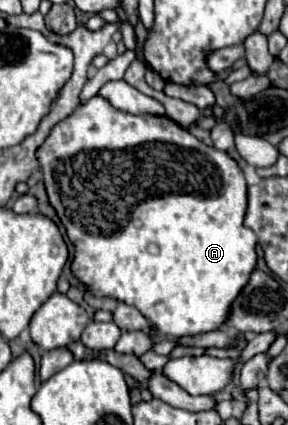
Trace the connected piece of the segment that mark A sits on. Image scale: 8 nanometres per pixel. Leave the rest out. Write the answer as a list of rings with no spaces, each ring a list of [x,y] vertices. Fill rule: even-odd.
[[[93,96],[91,100],[81,104],[71,116],[67,116],[63,122],[57,122],[51,134],[47,136],[47,140],[37,148],[35,154],[43,172],[43,182],[45,182],[49,204],[53,206],[59,220],[63,222],[67,236],[75,248],[75,256],[71,260],[71,272],[81,284],[89,288],[91,294],[99,298],[103,296],[115,298],[119,302],[139,308],[139,312],[161,334],[173,336],[173,338],[201,334],[201,332],[209,332],[209,330],[223,326],[223,322],[227,320],[227,306],[231,306],[231,302],[235,300],[235,294],[239,294],[239,290],[247,284],[247,278],[257,262],[257,256],[255,256],[257,234],[243,224],[245,210],[247,210],[247,182],[239,164],[227,152],[221,152],[213,146],[203,144],[189,130],[181,128],[177,122],[173,122],[167,116],[129,114],[111,106],[109,100],[101,96]]]

